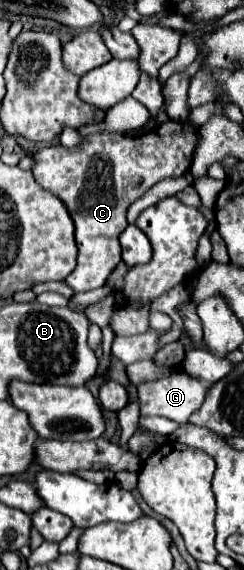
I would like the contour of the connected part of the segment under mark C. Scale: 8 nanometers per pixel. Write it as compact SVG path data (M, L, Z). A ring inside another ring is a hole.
M166 120L150 134L142 136L86 136L80 148L66 150L64 146L48 146L34 154L36 166L32 174L48 192L56 194L68 208L76 226L78 264L64 280L74 292L88 292L106 284L120 258L120 232L126 230L126 210L150 186L164 178L182 176L190 162L198 134L186 122Z

